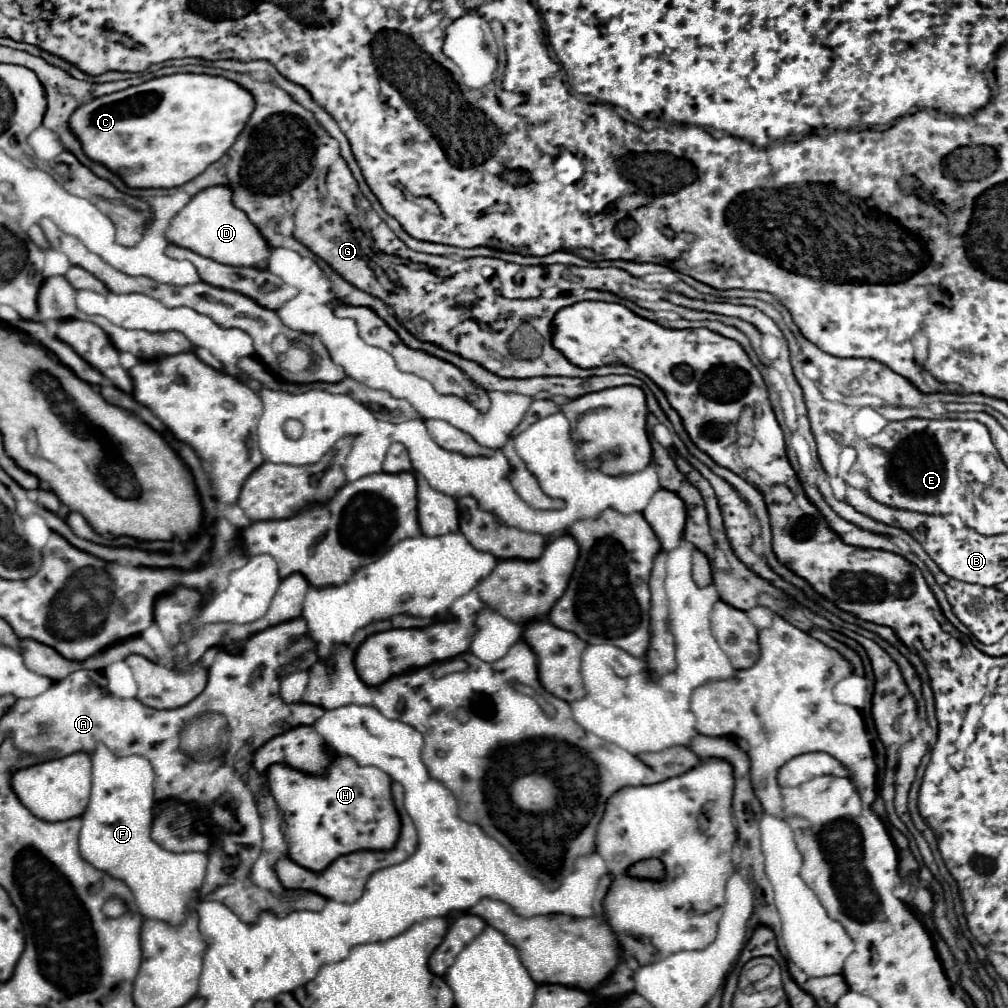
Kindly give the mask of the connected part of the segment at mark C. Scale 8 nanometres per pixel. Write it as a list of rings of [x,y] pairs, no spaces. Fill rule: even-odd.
[[[172,74],[172,76],[152,78],[152,80],[148,80],[148,82],[140,84],[140,86],[130,86],[130,88],[122,90],[122,92],[106,94],[106,96],[94,98],[92,102],[86,102],[84,106],[78,106],[74,110],[74,114],[72,114],[72,118],[68,120],[68,128],[80,140],[84,154],[92,162],[98,162],[98,164],[106,166],[108,170],[112,170],[114,174],[118,174],[128,188],[178,188],[178,186],[184,186],[186,182],[194,180],[196,176],[200,176],[210,164],[214,164],[218,158],[222,158],[226,154],[226,150],[232,146],[232,142],[240,134],[240,130],[246,126],[252,110],[254,110],[252,94],[248,94],[244,88],[240,88],[238,84],[234,84],[234,82],[226,80],[226,78],[206,76],[206,74]]]

